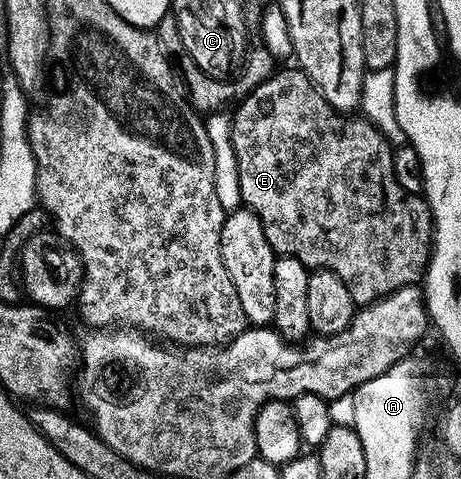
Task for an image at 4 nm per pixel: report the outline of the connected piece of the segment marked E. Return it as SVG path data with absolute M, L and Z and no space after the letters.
M298 69L276 70L275 74L265 80L257 90L252 91L250 95L244 95L235 109L235 115L230 116L231 144L233 153L237 157L237 173L243 198L242 206L259 218L265 229L265 237L276 256L288 255L301 261L309 269L326 269L337 273L337 277L341 277L341 281L345 281L345 289L349 289L349 297L353 297L353 301L357 305L376 303L389 293L402 287L418 284L422 280L431 256L431 232L433 230L431 208L428 207L427 200L422 194L414 195L401 189L401 185L393 173L392 144L387 142L386 137L375 128L370 119L366 117L351 119L355 117L335 111L333 105L329 105L323 94L313 85L311 78Z

